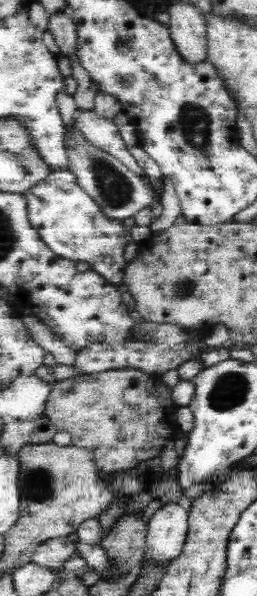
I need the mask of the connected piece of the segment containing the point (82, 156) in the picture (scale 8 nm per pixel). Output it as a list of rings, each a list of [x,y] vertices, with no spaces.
[[[60,89],[56,93],[55,102],[62,117],[63,125],[71,130],[71,138],[65,139],[66,153],[69,159],[69,170],[76,175],[78,185],[100,206],[101,212],[110,219],[126,219],[141,209],[150,208],[153,194],[143,183],[137,173],[130,171],[114,156],[94,147],[78,130],[75,130],[76,102],[72,94]]]

